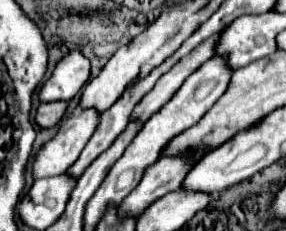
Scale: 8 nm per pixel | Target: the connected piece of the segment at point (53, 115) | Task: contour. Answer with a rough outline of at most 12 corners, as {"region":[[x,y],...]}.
{"region":[[64,101],[42,103],[34,121],[54,127],[62,121]]}

